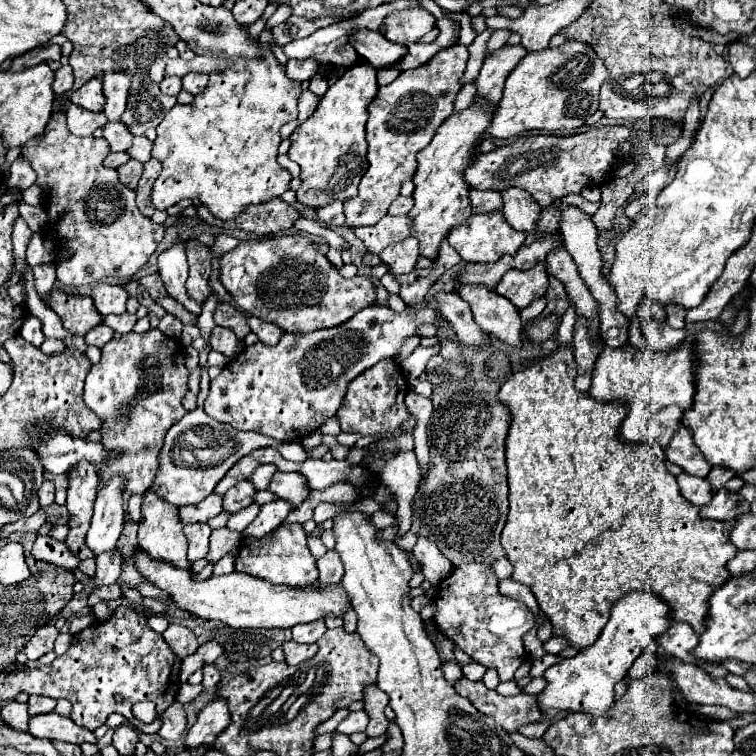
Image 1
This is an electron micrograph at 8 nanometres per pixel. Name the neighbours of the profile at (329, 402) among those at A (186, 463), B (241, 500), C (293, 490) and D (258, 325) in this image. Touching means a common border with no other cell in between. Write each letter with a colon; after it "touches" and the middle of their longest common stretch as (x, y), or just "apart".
A: touches (248, 430)
B: apart
C: apart
D: touches (272, 345)

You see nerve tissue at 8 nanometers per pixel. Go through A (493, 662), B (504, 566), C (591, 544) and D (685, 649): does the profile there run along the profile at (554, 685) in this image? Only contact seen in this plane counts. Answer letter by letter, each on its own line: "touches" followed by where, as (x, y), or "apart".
A: apart
B: apart
C: touches (619, 601)
D: touches (663, 631)

